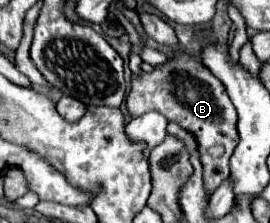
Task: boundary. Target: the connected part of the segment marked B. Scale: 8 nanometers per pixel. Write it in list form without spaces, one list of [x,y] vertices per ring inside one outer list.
[[[183,53],[167,61],[163,67],[155,67],[151,73],[141,73],[139,79],[133,79],[125,105],[131,117],[139,117],[147,111],[159,111],[169,121],[177,121],[195,135],[209,193],[229,177],[229,157],[237,147],[237,111],[225,93],[223,83],[197,59]]]

